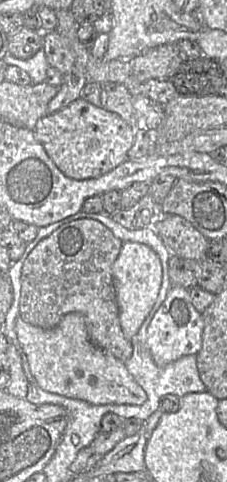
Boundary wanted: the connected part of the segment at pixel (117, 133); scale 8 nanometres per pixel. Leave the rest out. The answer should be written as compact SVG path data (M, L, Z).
M82 98L38 120L34 132L36 139L42 144L54 164L66 177L73 180L99 178L122 165L129 159L128 153L136 137L136 128L125 122L118 114L96 107Z

